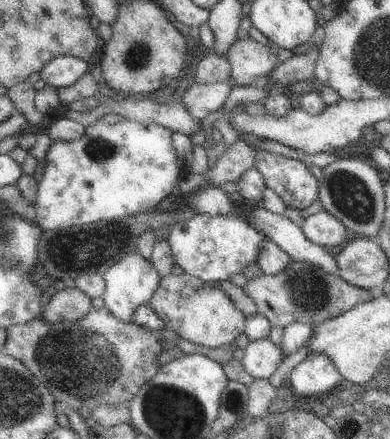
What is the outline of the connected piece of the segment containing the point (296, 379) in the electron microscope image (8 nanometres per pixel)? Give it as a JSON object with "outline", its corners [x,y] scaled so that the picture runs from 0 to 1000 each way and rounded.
{"outline":[[[790,806],[746,850],[754,895],[795,904],[833,897],[882,872],[877,852],[836,806]]]}

